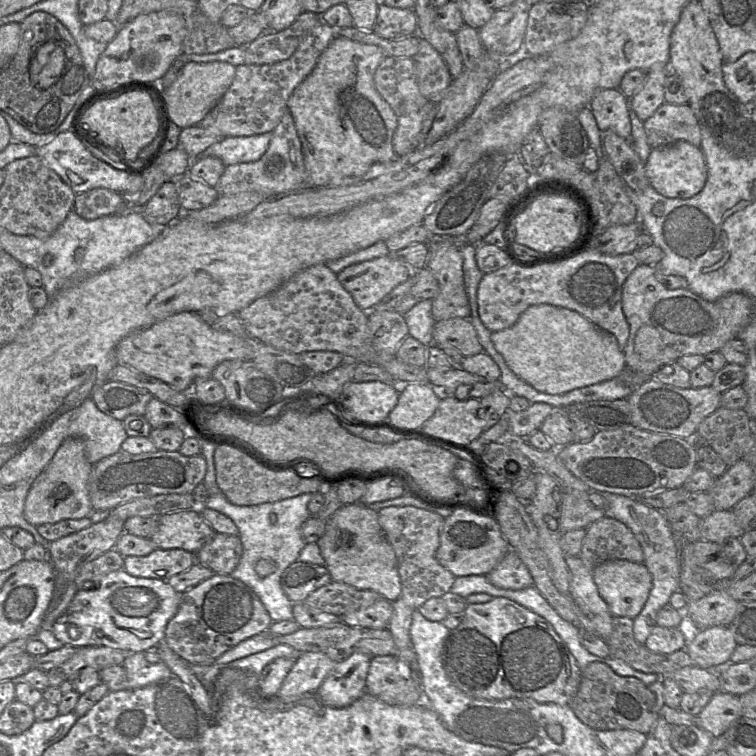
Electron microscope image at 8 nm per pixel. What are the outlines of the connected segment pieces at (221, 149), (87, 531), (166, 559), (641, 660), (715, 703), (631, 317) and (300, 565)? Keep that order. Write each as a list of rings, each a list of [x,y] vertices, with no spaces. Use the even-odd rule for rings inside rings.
[[[273,131],[251,136],[224,137],[209,146],[201,156],[219,158],[225,166],[254,162],[267,151]]]
[[[109,514],[106,519],[100,522],[49,543],[50,562],[55,570],[55,590],[47,611],[53,611],[57,607],[65,588],[75,580],[79,569],[85,563],[96,559],[115,547],[118,538],[124,532],[124,523],[125,521]]]
[[[157,548],[146,556],[125,557],[123,569],[132,576],[168,581],[195,562],[196,555],[189,551]]]
[[[616,617],[612,619],[612,633],[604,640],[610,650],[610,657],[625,662],[633,669],[656,674],[660,678],[680,668],[696,666],[686,650],[670,654],[654,653],[639,644],[633,634],[633,619]]]
[[[717,692],[697,716],[698,726],[717,738],[741,717],[741,705],[738,699],[726,692]]]
[[[639,264],[624,282],[622,310],[629,324],[629,337],[623,350],[626,369],[639,376],[651,378],[663,366],[677,362],[682,356],[705,356],[719,351],[726,342],[737,338],[750,323],[755,302],[741,292],[729,293],[710,302],[688,288],[670,290],[657,280],[653,266]],[[643,325],[656,328],[663,341],[662,351],[651,361],[643,360],[634,349],[636,333]]]
[[[296,561],[282,573],[281,587],[291,602],[298,603],[331,581],[331,575],[325,566]]]

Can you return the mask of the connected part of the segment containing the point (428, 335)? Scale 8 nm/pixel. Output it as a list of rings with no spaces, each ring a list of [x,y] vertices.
[[[432,299],[420,300],[403,315],[409,335],[425,346],[433,345],[433,329],[436,323],[432,315]]]

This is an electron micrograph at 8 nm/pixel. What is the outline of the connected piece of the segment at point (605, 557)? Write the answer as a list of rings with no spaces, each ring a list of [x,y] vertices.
[[[602,517],[586,529],[580,557],[590,567],[609,561],[643,563],[643,551],[632,531],[622,522]]]

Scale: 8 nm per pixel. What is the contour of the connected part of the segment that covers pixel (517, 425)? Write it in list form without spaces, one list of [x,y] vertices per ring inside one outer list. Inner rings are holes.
[[[532,403],[520,412],[508,411],[508,434],[527,438],[530,434],[539,430],[543,421],[554,411],[554,408],[546,403]]]

